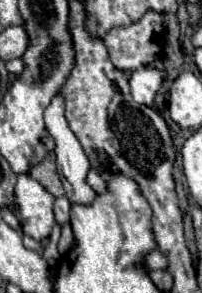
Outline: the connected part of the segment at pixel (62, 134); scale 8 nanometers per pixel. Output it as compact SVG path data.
M57 95L53 103L45 109L45 125L55 139L57 171L67 191L67 199L75 205L91 205L97 193L87 183L87 155L83 155L81 143L75 139L63 115L63 97Z

